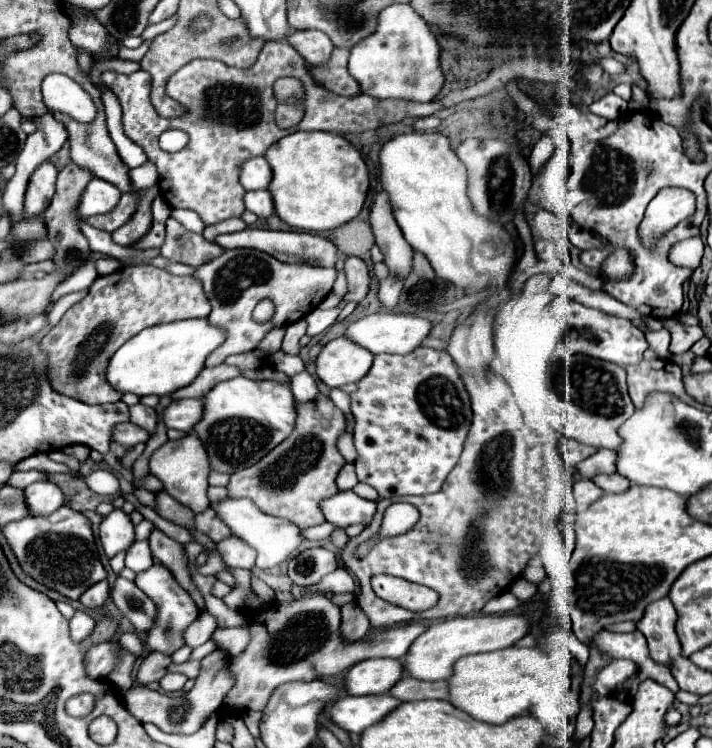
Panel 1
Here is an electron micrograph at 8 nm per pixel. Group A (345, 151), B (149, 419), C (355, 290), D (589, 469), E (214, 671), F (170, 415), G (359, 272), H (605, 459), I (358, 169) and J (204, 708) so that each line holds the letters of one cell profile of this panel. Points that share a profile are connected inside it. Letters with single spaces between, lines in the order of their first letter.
A I
B
C G
D H
E J
F

